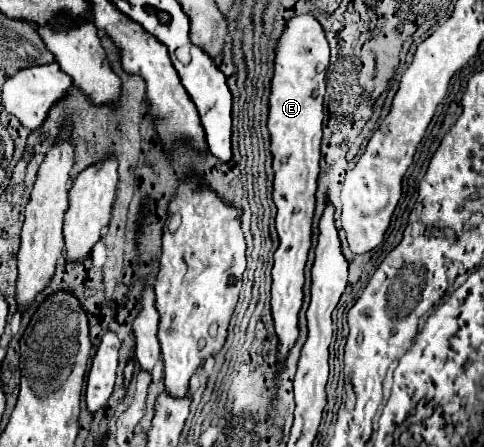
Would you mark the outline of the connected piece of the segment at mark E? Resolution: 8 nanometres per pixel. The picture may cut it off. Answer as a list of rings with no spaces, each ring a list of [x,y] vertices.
[[[294,16],[286,22],[286,30],[280,36],[276,48],[276,72],[272,78],[272,94],[270,94],[270,150],[274,156],[274,202],[278,208],[276,214],[276,230],[280,236],[280,246],[274,252],[274,268],[272,268],[272,318],[276,326],[276,334],[280,338],[280,358],[286,358],[288,350],[294,346],[298,338],[298,312],[302,308],[304,298],[304,268],[308,262],[308,252],[312,246],[312,218],[316,210],[316,188],[320,174],[320,144],[322,144],[322,120],[324,106],[322,98],[326,94],[326,70],[330,66],[330,46],[320,22],[310,16]]]

